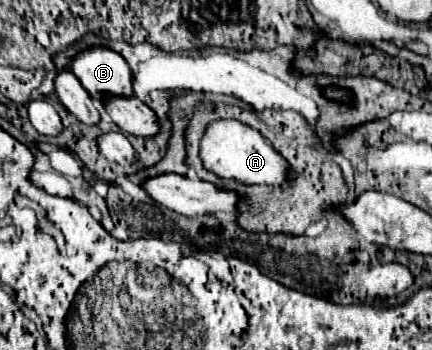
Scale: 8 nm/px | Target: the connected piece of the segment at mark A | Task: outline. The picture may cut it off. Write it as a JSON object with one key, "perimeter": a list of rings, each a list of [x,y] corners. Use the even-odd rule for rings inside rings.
{"perimeter":[[[236,119],[212,121],[200,139],[200,159],[204,167],[220,177],[236,179],[244,185],[282,185],[288,175],[288,161],[270,145],[264,135]]]}

